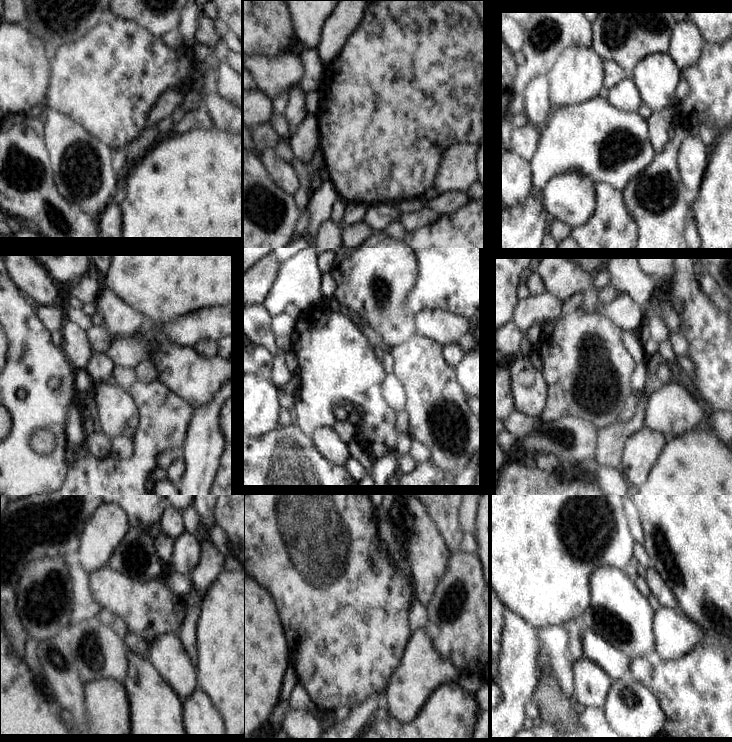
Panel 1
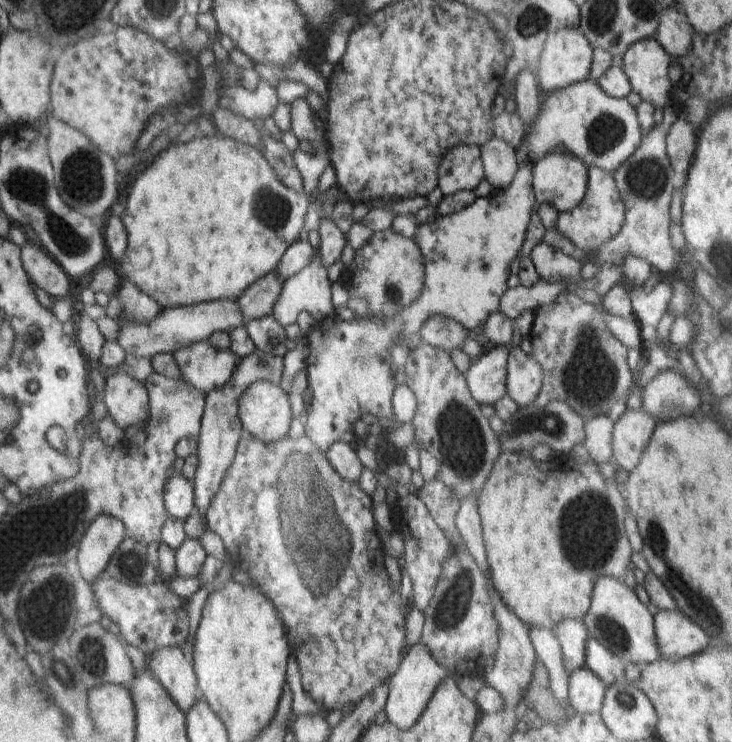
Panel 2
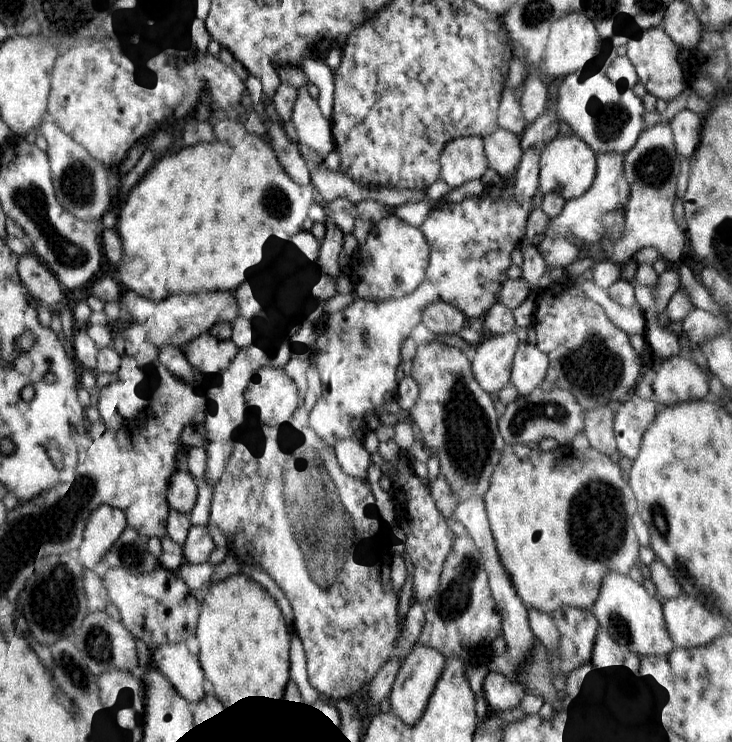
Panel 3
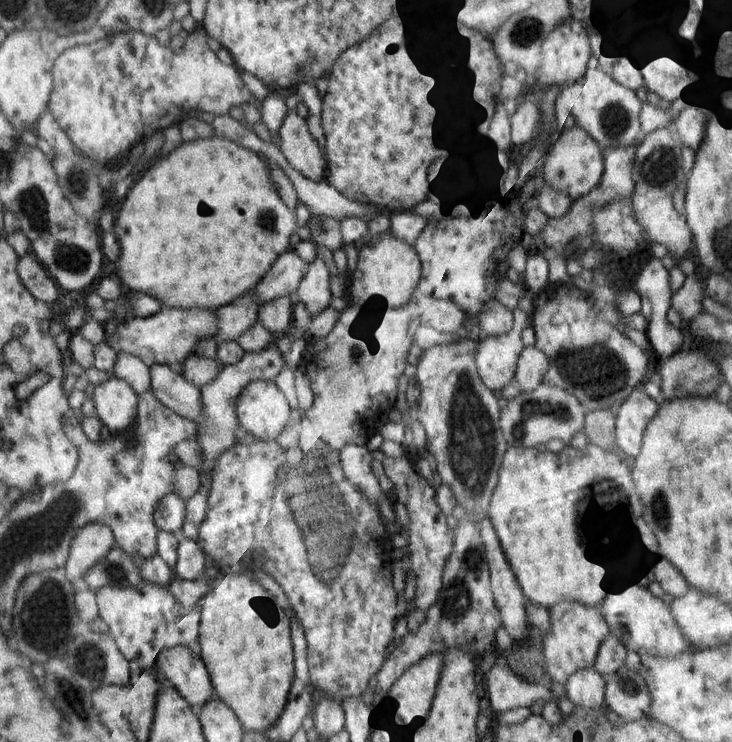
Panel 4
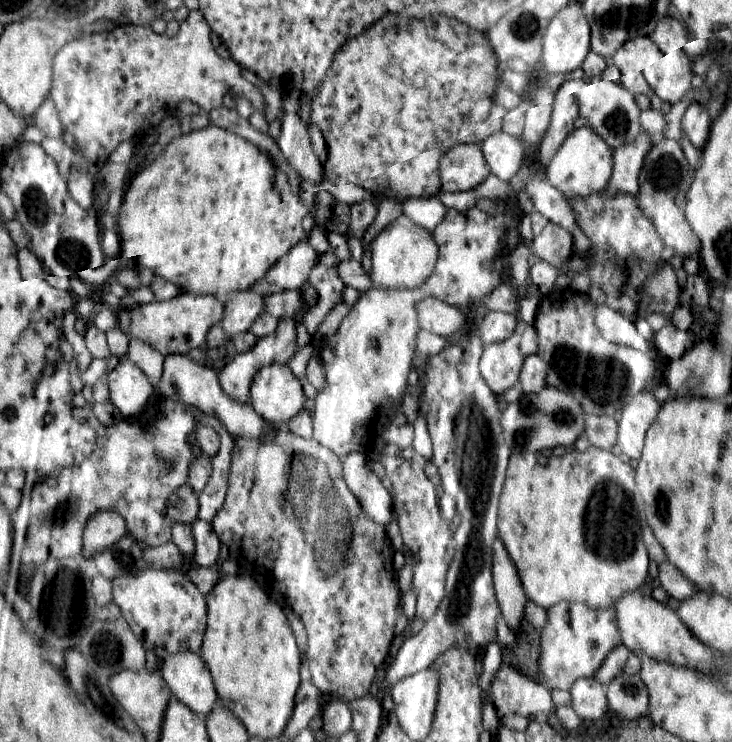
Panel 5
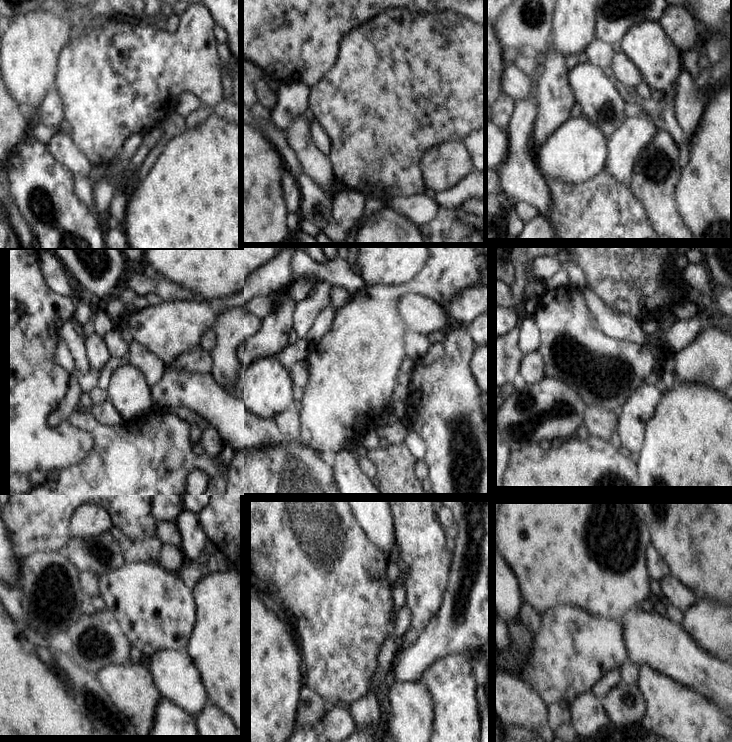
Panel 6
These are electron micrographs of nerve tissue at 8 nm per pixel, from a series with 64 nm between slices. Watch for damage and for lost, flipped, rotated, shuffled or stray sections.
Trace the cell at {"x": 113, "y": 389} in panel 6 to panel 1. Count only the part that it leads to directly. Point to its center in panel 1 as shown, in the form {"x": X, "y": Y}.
{"x": 119, "y": 416}

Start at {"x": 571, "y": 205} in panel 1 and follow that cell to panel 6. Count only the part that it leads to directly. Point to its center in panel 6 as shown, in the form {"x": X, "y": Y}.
{"x": 577, "y": 151}

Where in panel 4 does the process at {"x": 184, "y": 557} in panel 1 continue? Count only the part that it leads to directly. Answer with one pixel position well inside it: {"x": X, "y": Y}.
{"x": 191, "y": 564}

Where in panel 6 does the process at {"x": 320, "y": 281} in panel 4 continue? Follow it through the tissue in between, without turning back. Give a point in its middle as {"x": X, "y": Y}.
{"x": 304, "y": 313}

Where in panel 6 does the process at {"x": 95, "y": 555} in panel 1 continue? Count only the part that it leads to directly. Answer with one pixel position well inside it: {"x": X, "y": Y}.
{"x": 92, "y": 521}

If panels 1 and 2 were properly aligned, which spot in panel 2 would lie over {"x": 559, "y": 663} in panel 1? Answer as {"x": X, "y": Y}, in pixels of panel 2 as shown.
{"x": 556, "y": 668}

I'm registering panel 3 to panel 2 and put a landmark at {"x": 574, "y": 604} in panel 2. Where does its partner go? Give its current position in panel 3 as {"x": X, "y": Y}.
{"x": 578, "y": 595}

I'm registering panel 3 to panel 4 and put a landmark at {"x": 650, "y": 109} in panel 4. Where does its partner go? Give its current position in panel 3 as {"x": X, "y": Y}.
{"x": 648, "y": 109}

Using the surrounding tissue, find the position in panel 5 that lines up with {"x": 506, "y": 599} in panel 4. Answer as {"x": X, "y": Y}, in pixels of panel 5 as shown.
{"x": 509, "y": 605}

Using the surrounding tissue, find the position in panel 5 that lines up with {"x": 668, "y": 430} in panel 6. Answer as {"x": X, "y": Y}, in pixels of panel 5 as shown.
{"x": 668, "y": 436}

